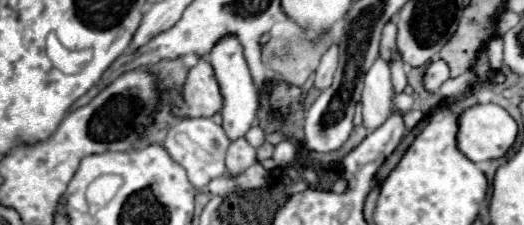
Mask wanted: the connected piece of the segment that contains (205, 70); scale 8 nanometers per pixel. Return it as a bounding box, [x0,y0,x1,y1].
[171,60,223,118]

